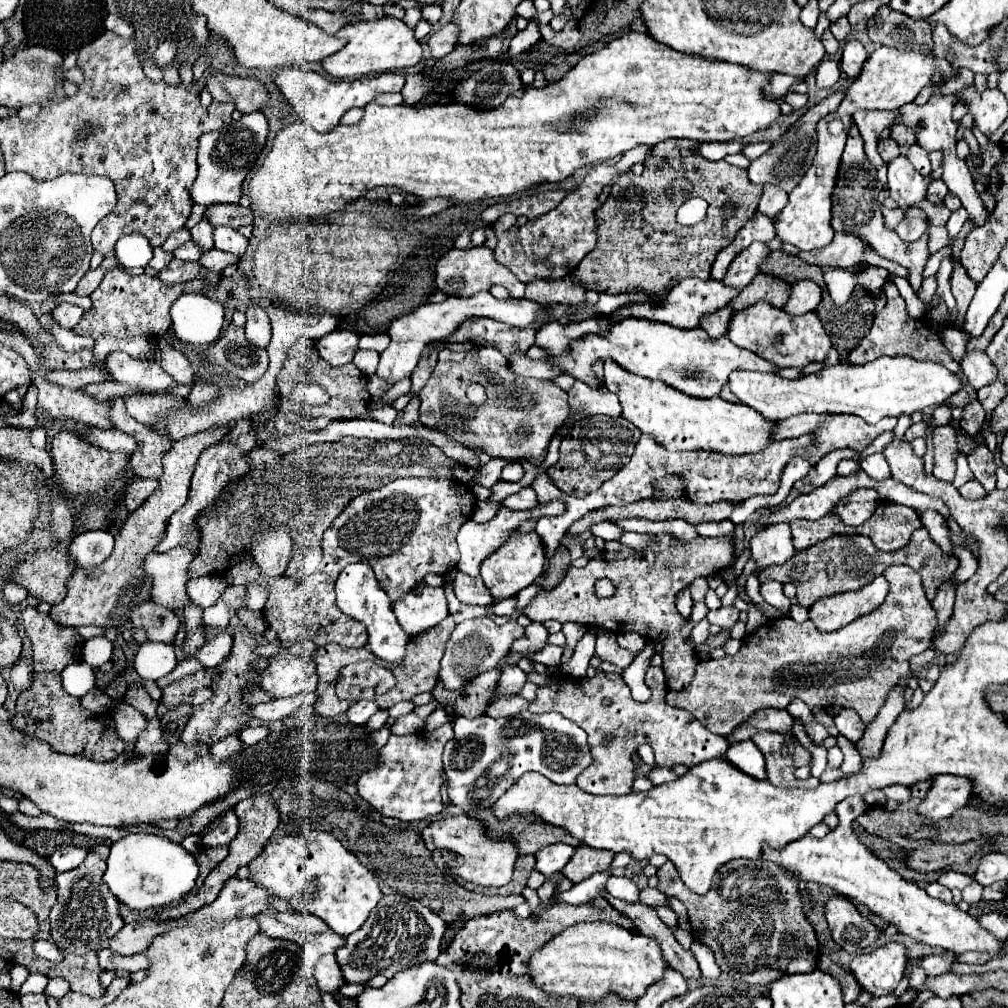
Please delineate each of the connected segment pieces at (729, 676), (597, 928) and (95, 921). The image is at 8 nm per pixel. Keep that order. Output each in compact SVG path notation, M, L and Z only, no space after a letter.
M888 566L884 570L884 578L888 580L890 584L890 590L888 590L888 596L886 600L882 602L882 606L878 606L876 610L872 610L868 616L860 616L858 620L850 622L848 626L836 630L836 632L818 632L812 624L812 620L806 620L804 624L798 624L794 622L792 618L774 618L774 620L768 620L764 626L760 626L754 634L748 634L746 638L742 638L742 646L738 650L738 654L734 656L726 656L722 660L700 660L698 666L696 666L696 674L692 678L692 682L688 684L688 688L684 690L668 690L666 694L666 704L668 706L674 706L674 708L680 708L680 710L686 710L690 712L704 728L708 728L710 732L714 734L720 734L720 736L726 736L728 732L734 730L734 726L738 726L742 720L746 720L746 716L752 716L758 708L786 708L794 698L800 698L802 702L806 702L810 708L826 708L826 706L842 706L842 708L854 708L862 722L868 724L870 720L874 720L874 716L878 714L878 708L882 706L882 700L886 698L886 692L890 692L890 688L894 686L894 680L898 680L898 676L902 676L902 672L908 672L910 670L910 656L916 656L916 654L922 654L924 650L928 650L932 646L932 636L934 636L934 620L936 620L936 612L932 608L932 604L926 600L926 594L922 592L922 584L920 584L920 576L914 568L910 566Z
M578 922L550 938L528 960L532 982L548 996L572 996L592 1004L610 992L624 1000L638 1000L646 994L648 986L664 978L668 968L662 948L654 938L634 934L610 922Z
M100 844L88 852L86 860L78 868L56 874L58 898L50 912L50 932L52 932L56 946L62 950L68 950L72 954L86 954L86 904L92 904L92 914L90 914L92 928L96 936L100 938L100 942L104 942L106 938L112 938L124 926L124 920L118 910L118 900L110 896L110 890L106 888L102 880L102 874L106 870L108 852L110 848Z

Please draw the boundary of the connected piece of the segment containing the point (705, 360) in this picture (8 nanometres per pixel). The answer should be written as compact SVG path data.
M624 318L618 322L610 336L596 336L596 334L584 334L570 342L568 356L552 356L554 364L548 362L548 358L532 360L526 354L514 352L510 356L510 370L520 378L538 378L538 380L554 380L560 374L570 374L576 380L588 384L590 388L600 388L604 380L600 380L592 366L596 362L614 360L624 370L638 374L648 380L658 380L674 390L680 390L688 396L696 398L714 398L720 394L722 386L728 382L728 374L732 370L754 370L754 372L774 372L776 366L762 360L758 354L738 348L730 342L728 336L724 338L712 338L702 328L694 330L682 330L670 324L642 320L642 318Z

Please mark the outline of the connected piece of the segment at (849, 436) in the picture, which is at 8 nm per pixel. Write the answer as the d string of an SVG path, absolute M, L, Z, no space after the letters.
M826 416L826 420L810 432L814 438L814 446L810 450L798 450L796 456L808 458L814 466L822 456L838 448L850 448L860 454L876 436L892 431L896 424L896 417L884 417L878 424L870 426L858 416Z

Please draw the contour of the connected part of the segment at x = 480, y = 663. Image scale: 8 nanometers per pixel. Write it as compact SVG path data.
M488 616L460 622L454 628L454 632L450 634L450 640L446 644L446 652L444 652L442 662L440 662L438 682L442 682L442 686L446 690L460 690L460 688L464 688L468 682L472 682L482 672L494 670L498 666L498 662L510 650L512 642L518 640L522 634L524 634L524 628L516 620L508 620L504 626L498 626Z

